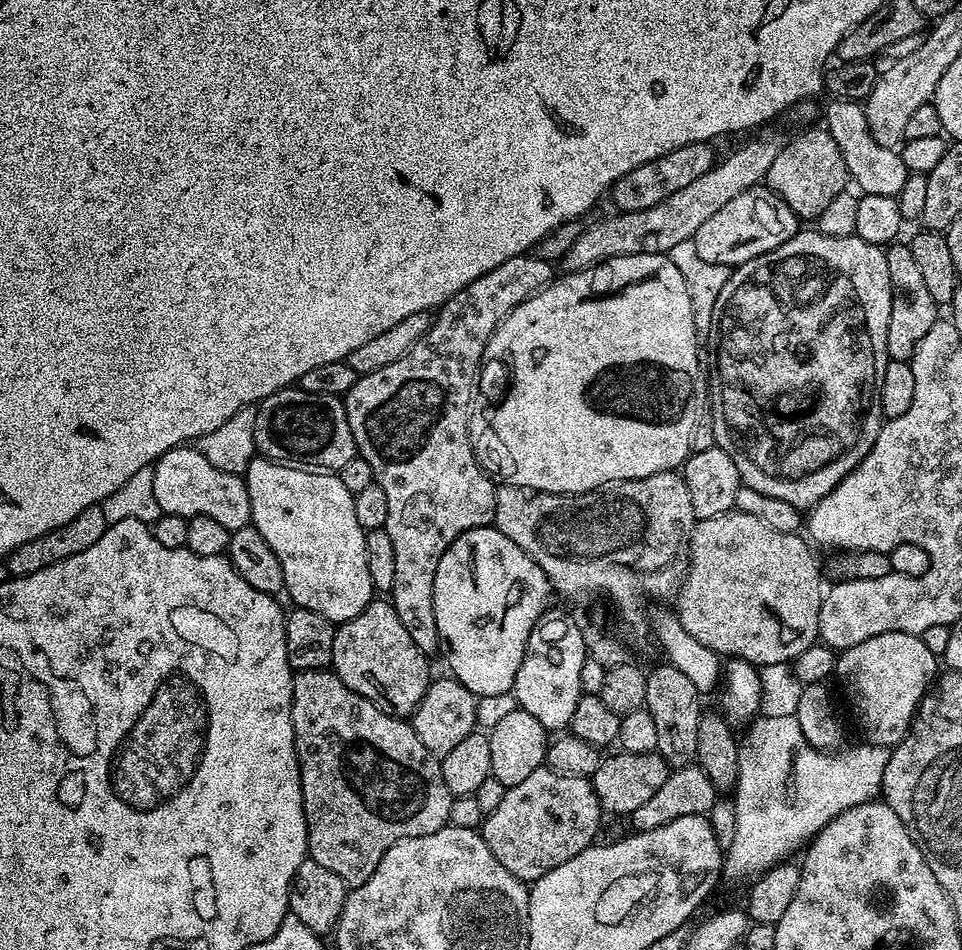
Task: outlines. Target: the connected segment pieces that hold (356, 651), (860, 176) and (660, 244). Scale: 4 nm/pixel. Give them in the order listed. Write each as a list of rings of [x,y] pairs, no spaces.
[[[373,598],[358,618],[350,618],[336,628],[330,668],[350,690],[362,694],[362,698],[374,702],[386,714],[408,718],[428,689],[428,660],[425,652],[414,646],[410,630],[402,626],[392,603]]]
[[[831,99],[824,112],[824,127],[837,143],[846,162],[851,181],[863,195],[881,195],[882,197],[897,197],[906,184],[909,171],[897,149],[878,146],[869,132],[864,107],[852,100]]]
[[[760,136],[757,140],[748,140],[741,148],[734,149],[732,156],[726,157],[721,164],[720,161],[713,163],[712,168],[698,178],[698,182],[690,182],[690,186],[678,190],[678,194],[670,194],[670,198],[658,202],[658,206],[650,206],[650,210],[616,212],[597,224],[589,223],[574,246],[566,250],[563,271],[581,272],[594,264],[601,264],[603,260],[626,254],[671,254],[678,242],[693,239],[698,226],[722,210],[726,202],[738,198],[742,190],[757,187],[767,177],[770,165],[774,158],[778,158],[785,143],[785,137],[780,136]]]

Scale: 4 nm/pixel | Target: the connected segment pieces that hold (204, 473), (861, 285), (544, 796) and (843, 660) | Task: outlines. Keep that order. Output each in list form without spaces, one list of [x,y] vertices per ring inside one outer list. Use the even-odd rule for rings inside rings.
[[[196,446],[172,449],[163,456],[163,464],[164,472],[160,466],[151,469],[154,498],[160,501],[161,513],[169,512],[185,518],[197,514],[209,516],[214,518],[214,522],[226,526],[230,534],[251,525],[250,494],[244,485],[243,476],[235,476],[226,470],[218,470],[218,466],[210,466]]]
[[[818,230],[797,231],[794,238],[782,242],[774,250],[762,254],[745,264],[732,268],[718,302],[712,311],[712,369],[707,369],[706,380],[712,383],[712,408],[716,411],[712,426],[716,447],[726,450],[738,466],[740,483],[750,490],[770,494],[770,498],[782,498],[790,506],[801,510],[811,510],[822,498],[826,498],[844,481],[849,474],[870,454],[880,433],[880,425],[885,418],[882,414],[882,374],[886,374],[888,351],[886,350],[886,330],[890,326],[890,306],[892,287],[890,270],[886,270],[886,251],[881,245],[871,244],[861,236],[830,238]]]
[[[542,766],[518,782],[518,786],[505,788],[502,802],[485,815],[482,835],[486,846],[490,846],[510,874],[525,882],[535,882],[593,844],[600,816],[602,809],[589,777],[567,776]]]
[[[891,632],[890,634],[874,634],[874,638],[866,638],[866,642],[858,642],[858,646],[843,649],[836,658],[835,675],[840,676],[840,684],[852,703],[852,712],[864,731],[863,739],[870,744],[881,744],[891,749],[904,741],[908,729],[912,727],[912,719],[920,701],[930,691],[930,685],[937,679],[936,664],[938,658],[926,650],[926,642],[922,642],[915,632]]]

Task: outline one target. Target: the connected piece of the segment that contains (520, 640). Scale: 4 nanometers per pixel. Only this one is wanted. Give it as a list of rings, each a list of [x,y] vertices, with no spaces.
[[[495,526],[471,528],[460,535],[446,554],[442,554],[442,562],[438,562],[438,570],[434,573],[434,618],[438,621],[443,651],[448,651],[448,664],[452,667],[454,679],[462,682],[462,686],[478,698],[509,695],[516,681],[518,666],[522,666],[522,658],[526,654],[530,630],[534,630],[549,607],[551,596],[554,596],[553,584],[538,562],[530,559]]]

